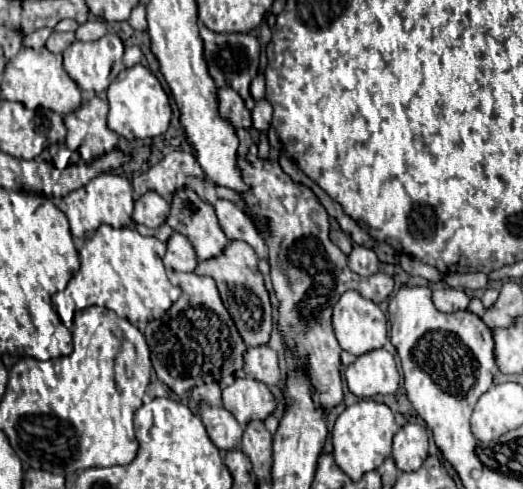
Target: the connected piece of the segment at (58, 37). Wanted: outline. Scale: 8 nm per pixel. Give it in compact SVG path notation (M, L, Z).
M54 32L54 34L50 34L50 38L46 42L46 48L54 54L62 54L74 40L76 40L74 32L60 32L60 34Z

